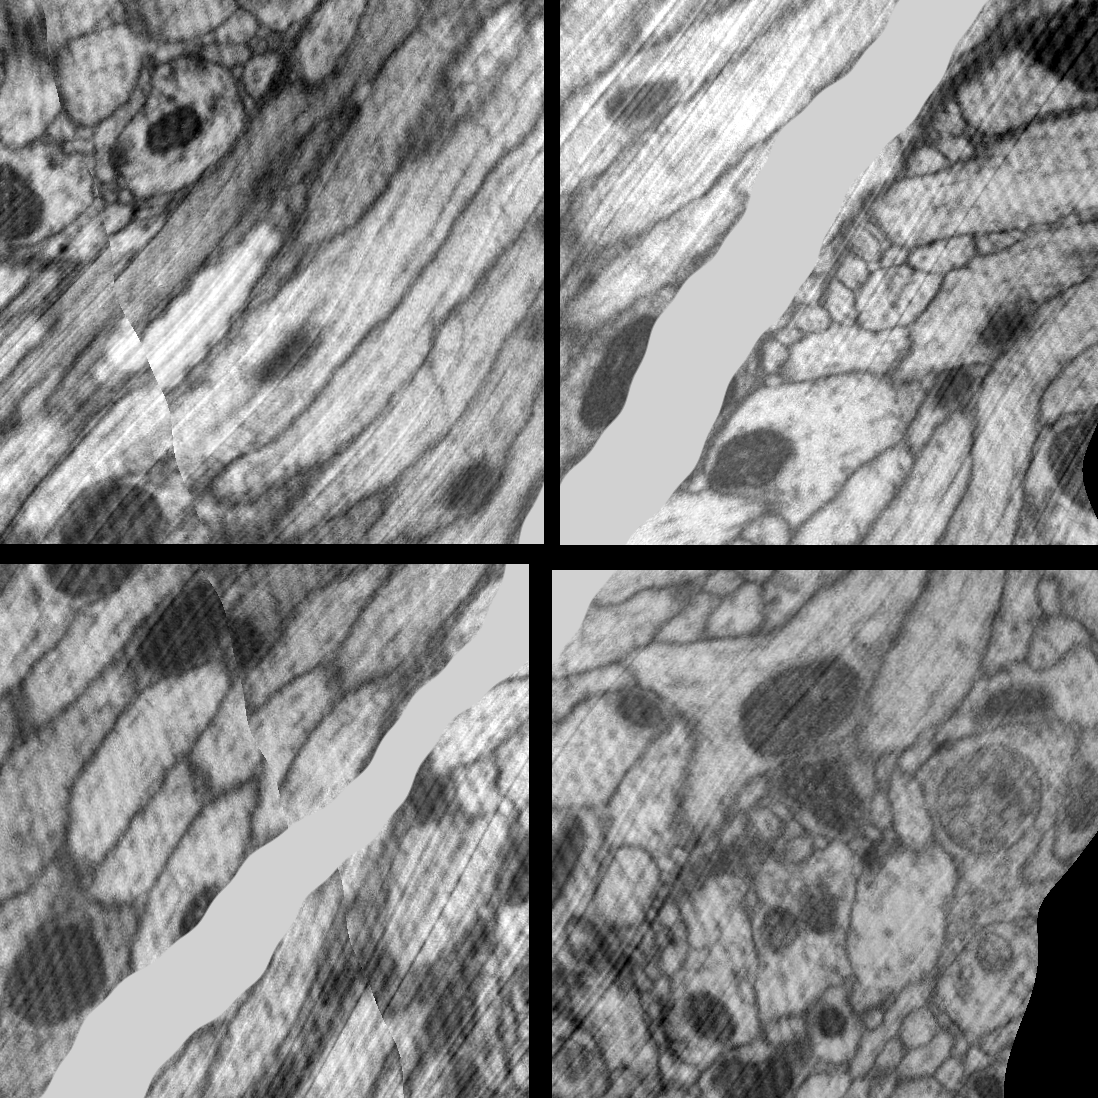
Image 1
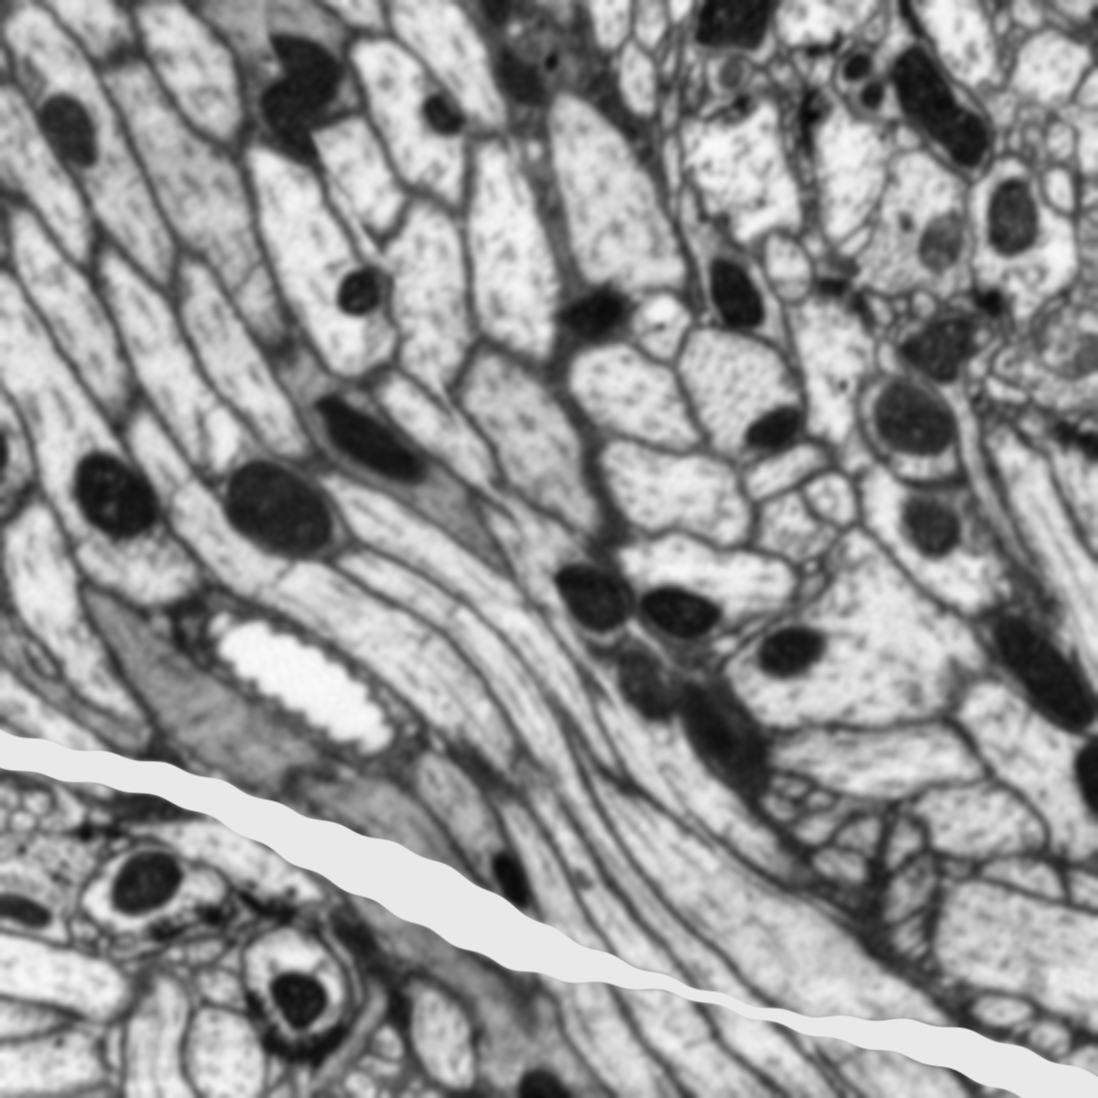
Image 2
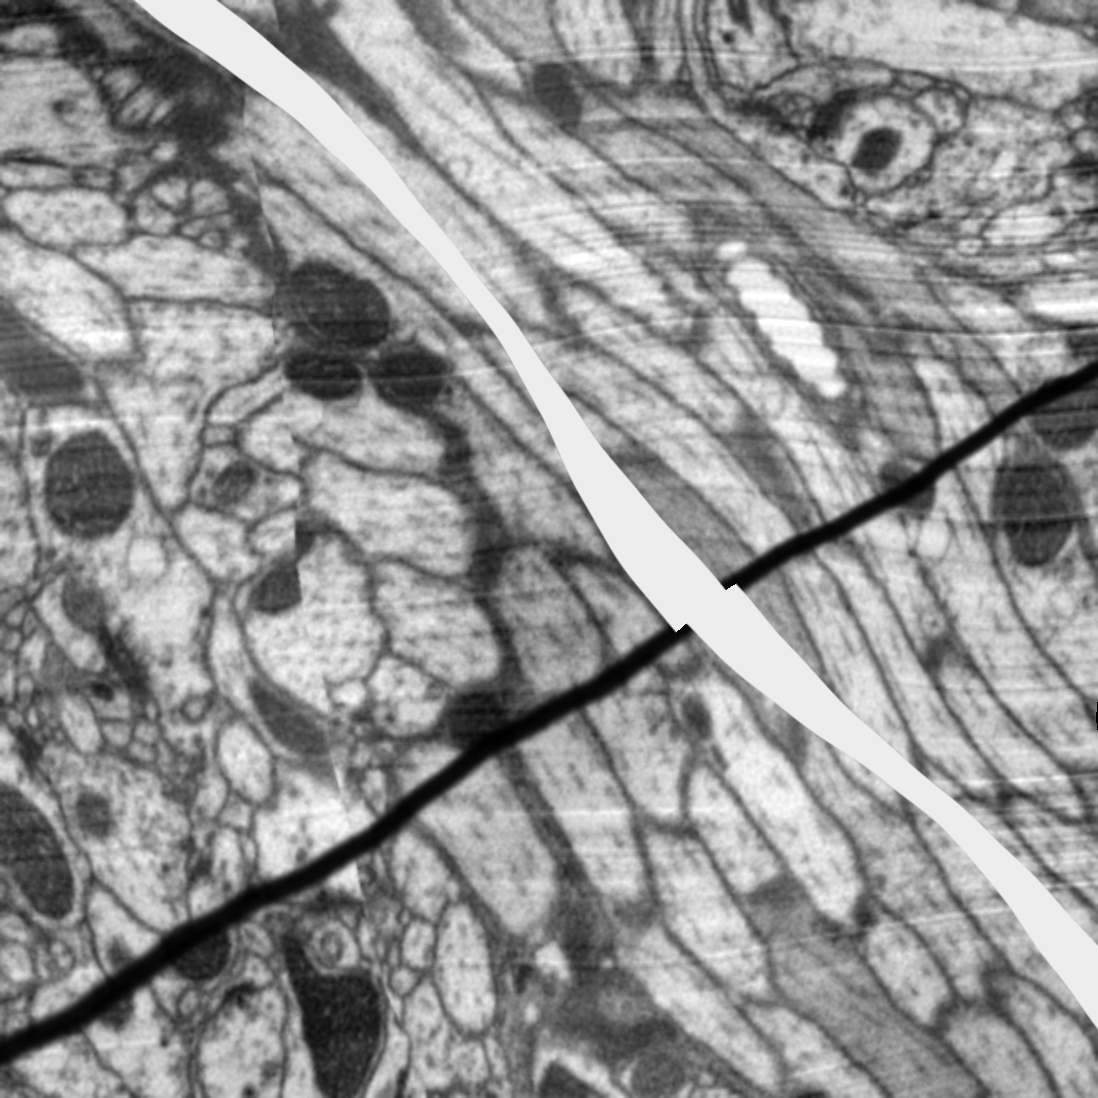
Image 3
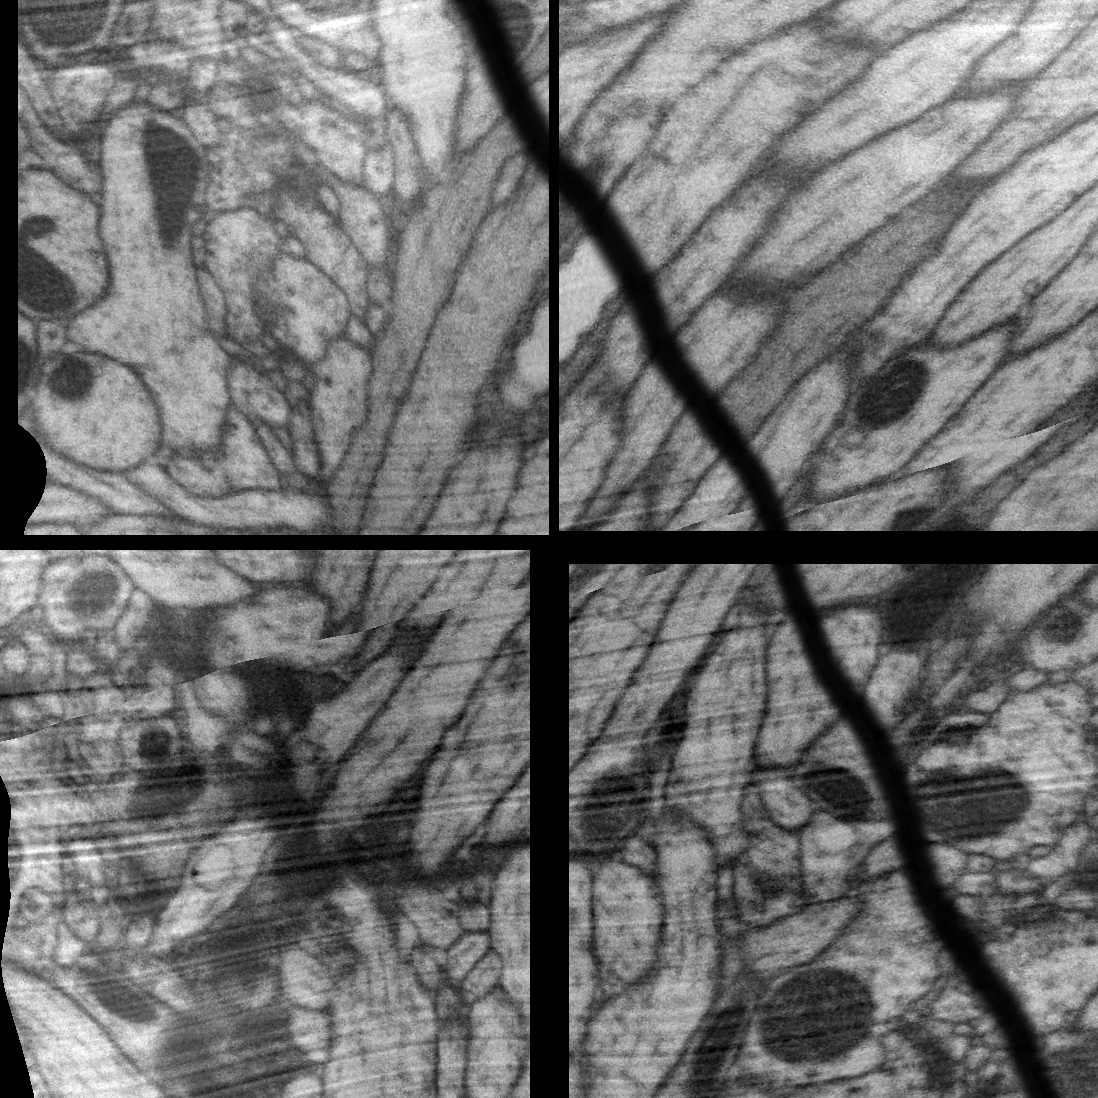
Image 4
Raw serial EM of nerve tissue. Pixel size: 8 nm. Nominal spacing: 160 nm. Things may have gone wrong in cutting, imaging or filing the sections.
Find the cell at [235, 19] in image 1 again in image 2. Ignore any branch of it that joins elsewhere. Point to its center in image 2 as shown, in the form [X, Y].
[363, 1088]

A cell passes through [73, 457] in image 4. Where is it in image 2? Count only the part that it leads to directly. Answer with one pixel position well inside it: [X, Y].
[225, 1057]

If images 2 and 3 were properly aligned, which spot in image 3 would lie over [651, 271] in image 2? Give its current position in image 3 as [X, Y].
[412, 747]

